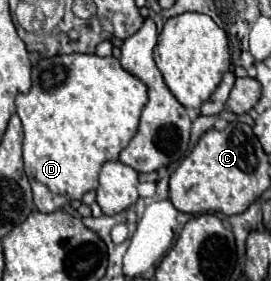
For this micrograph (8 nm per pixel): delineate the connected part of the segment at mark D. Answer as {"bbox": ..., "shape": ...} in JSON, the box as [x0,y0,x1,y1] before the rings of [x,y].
{"bbox":[16,53,146,213],"shape":[[[72,53],[40,59],[32,67],[32,89],[16,95],[16,111],[24,127],[24,171],[32,185],[38,211],[52,213],[98,187],[100,167],[106,161],[116,161],[118,153],[134,137],[146,101],[146,85],[126,73],[116,57]]]}

